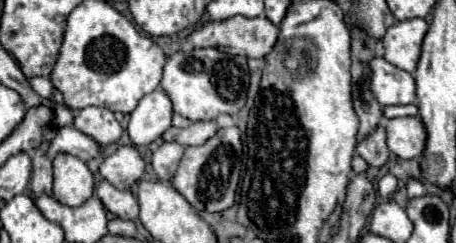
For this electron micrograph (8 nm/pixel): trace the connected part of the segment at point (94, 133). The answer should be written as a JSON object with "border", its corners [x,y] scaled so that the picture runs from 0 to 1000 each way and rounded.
{"border":[[[200,444],[200,568],[208,568],[221,601],[239,601],[257,584],[270,551],[265,510],[252,494],[248,461],[235,444]]]}

